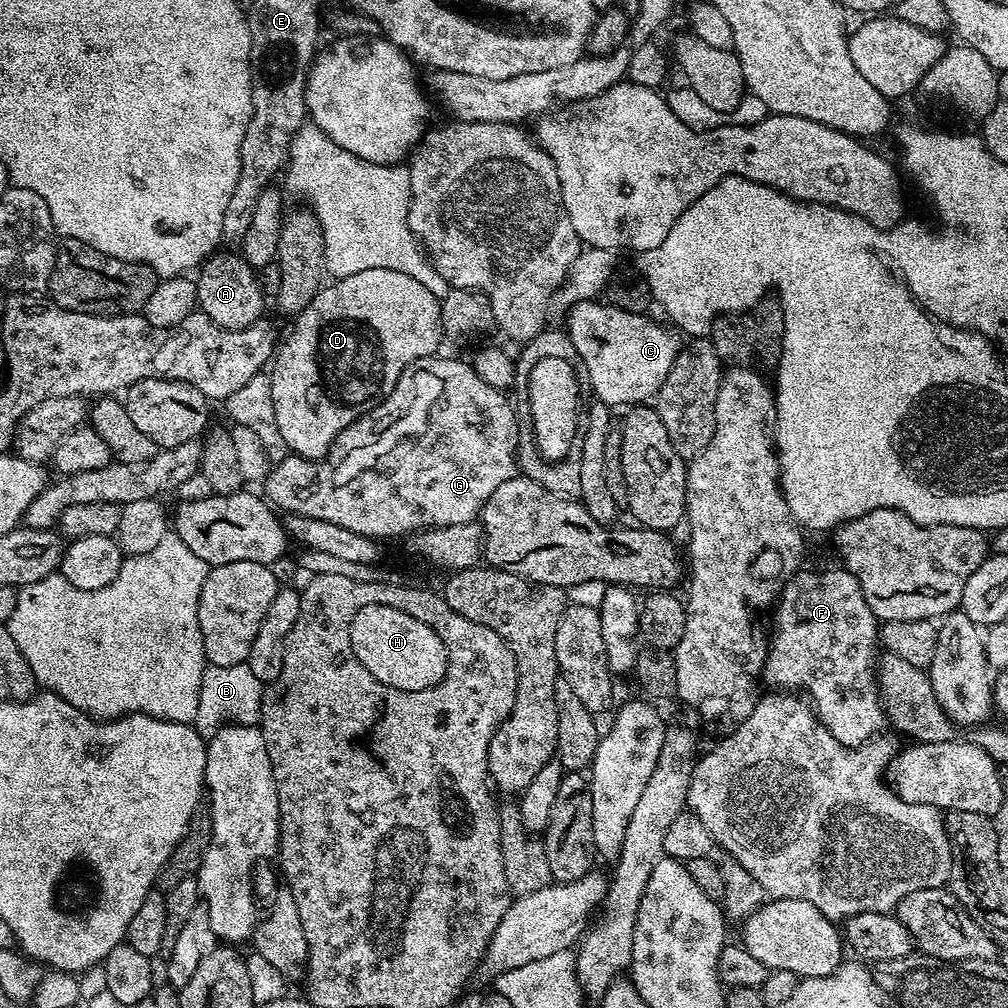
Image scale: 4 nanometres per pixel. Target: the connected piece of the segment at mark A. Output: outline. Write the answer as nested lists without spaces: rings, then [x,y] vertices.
[[[215,253],[204,261],[199,272],[196,276],[197,305],[219,328],[244,330],[261,321],[266,297],[255,269],[249,267],[241,255]]]

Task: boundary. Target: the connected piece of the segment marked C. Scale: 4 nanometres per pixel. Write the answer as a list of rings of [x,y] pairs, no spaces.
[[[594,299],[571,305],[569,312],[572,313],[566,324],[579,363],[584,364],[588,380],[596,391],[595,399],[609,406],[636,406],[651,401],[660,391],[662,382],[666,382],[666,374],[670,374],[674,358],[678,358],[681,337],[667,323],[659,324],[643,316],[643,311],[621,307],[615,302],[600,303],[599,299]]]

